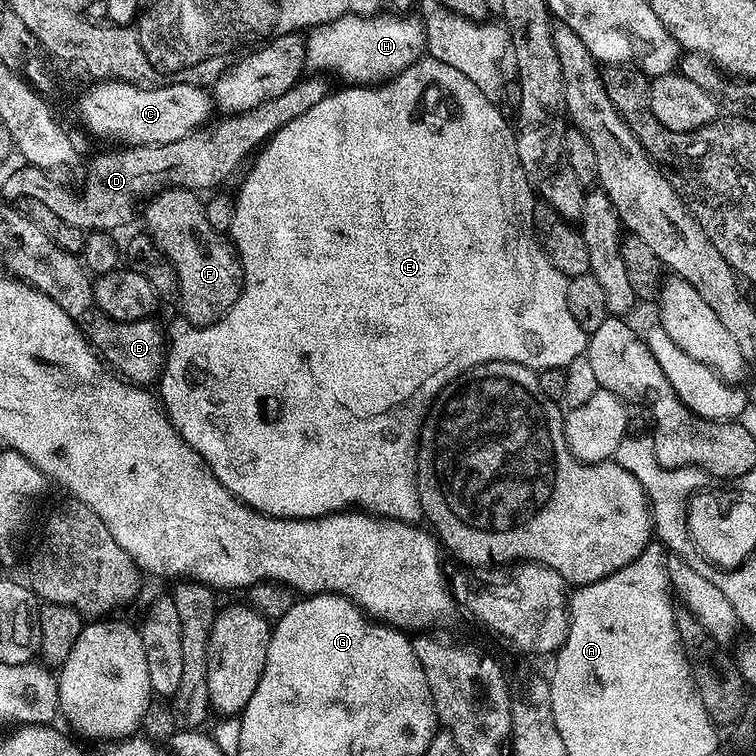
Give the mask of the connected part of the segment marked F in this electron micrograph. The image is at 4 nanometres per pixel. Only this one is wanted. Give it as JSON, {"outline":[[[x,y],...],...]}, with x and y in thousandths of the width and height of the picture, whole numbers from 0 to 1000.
{"outline":[[[220,249],[206,262],[206,270],[189,271],[190,302],[233,353],[238,380],[235,403],[243,411],[239,413],[242,422],[255,431],[280,429],[302,411],[317,386],[317,340],[298,308],[278,299],[271,266],[265,266],[261,255],[250,254],[247,249]]]}

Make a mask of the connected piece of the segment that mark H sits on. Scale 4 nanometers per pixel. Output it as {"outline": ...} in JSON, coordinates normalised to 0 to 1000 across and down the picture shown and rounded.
{"outline":[[[496,19],[493,21],[454,21],[442,29],[411,38],[402,54],[402,83],[414,97],[435,95],[466,114],[496,114],[511,106],[520,106],[532,93],[541,90],[548,81],[562,73],[562,36],[545,19]]]}

